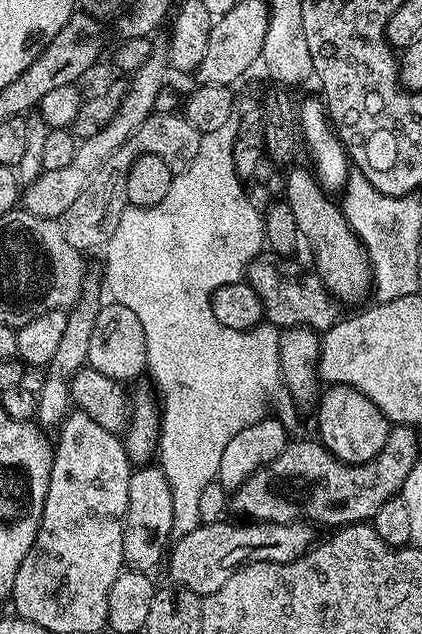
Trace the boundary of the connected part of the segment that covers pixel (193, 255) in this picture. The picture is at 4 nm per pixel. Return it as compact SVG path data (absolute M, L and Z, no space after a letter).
M231 120L215 131L203 134L198 155L194 155L187 169L173 176L166 199L145 209L125 208L116 226L115 221L111 226L106 241L108 263L104 275L112 292L111 300L122 307L130 307L130 311L138 315L146 334L150 377L152 373L152 381L160 392L158 465L170 483L171 532L177 538L201 525L198 499L206 485L219 478L222 451L226 451L226 445L238 435L238 431L264 420L268 388L272 381L280 381L280 333L277 326L261 323L255 329L222 327L222 323L214 319L212 310L212 293L218 291L218 287L244 281L250 262L266 249L261 210L251 205L245 186L235 171L237 128L237 122Z

